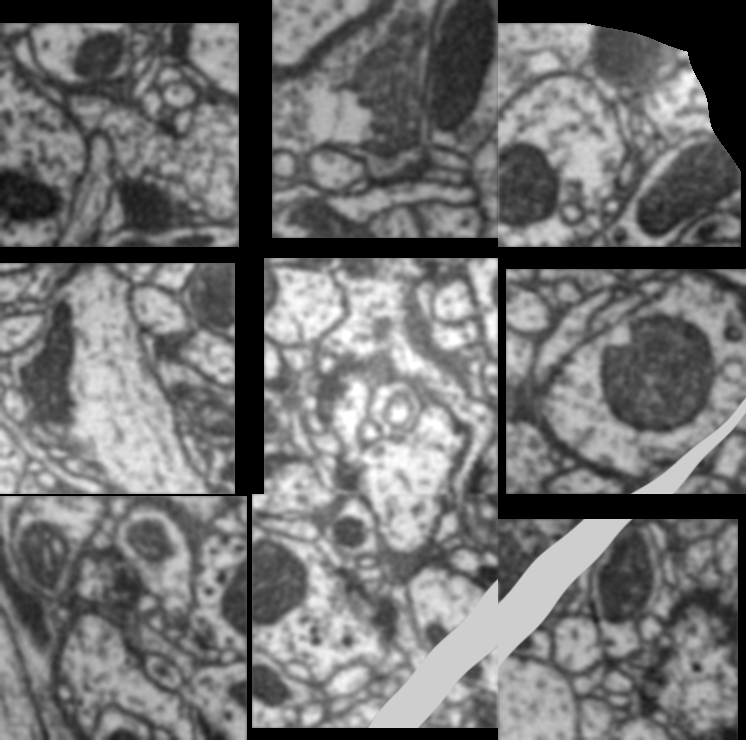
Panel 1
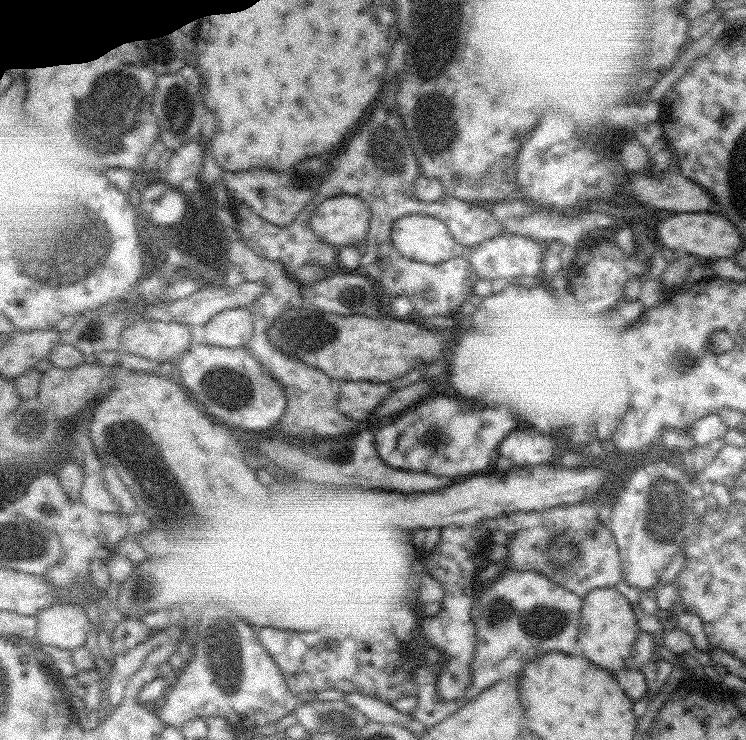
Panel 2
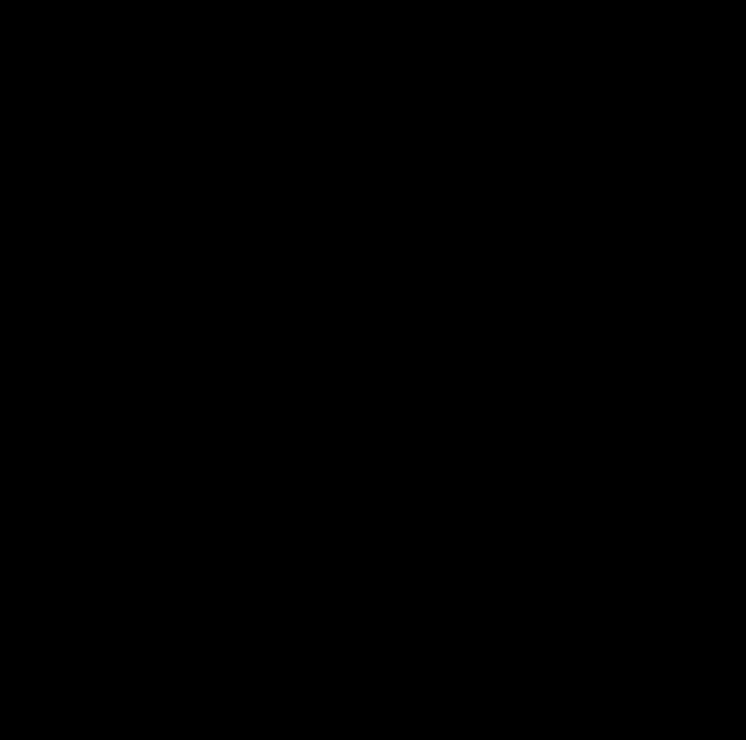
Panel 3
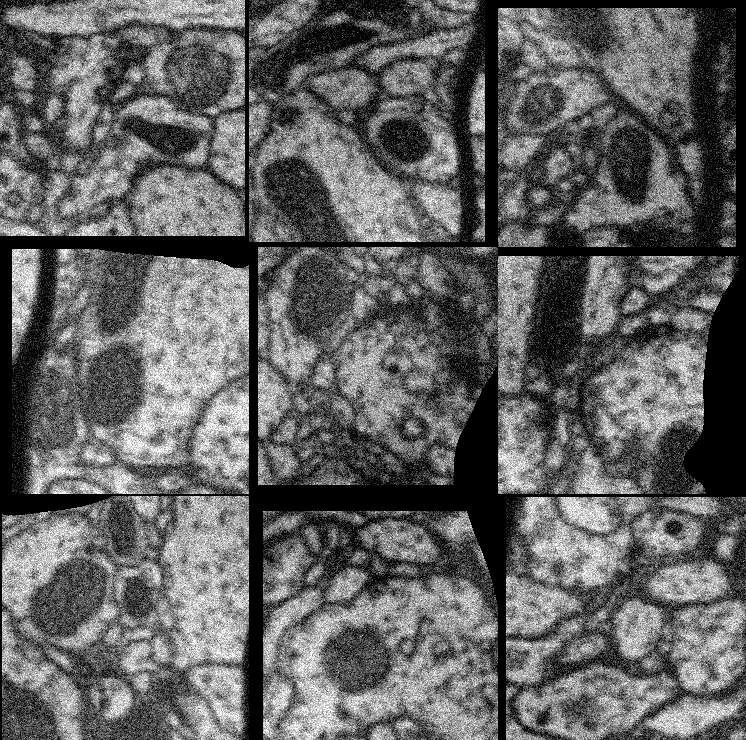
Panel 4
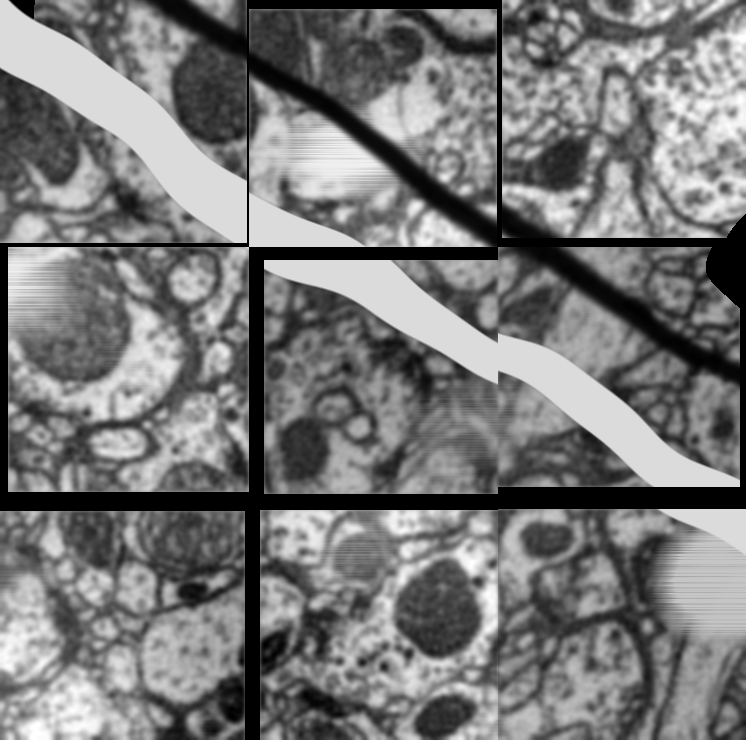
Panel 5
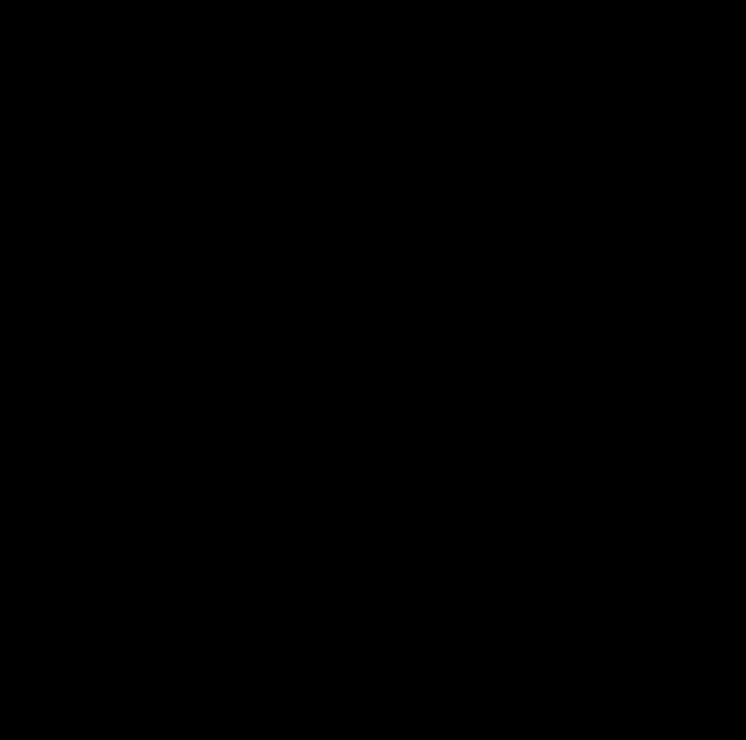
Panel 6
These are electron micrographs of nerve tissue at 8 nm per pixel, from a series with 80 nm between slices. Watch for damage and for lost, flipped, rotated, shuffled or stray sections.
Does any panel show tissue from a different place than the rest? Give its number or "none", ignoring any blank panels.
none

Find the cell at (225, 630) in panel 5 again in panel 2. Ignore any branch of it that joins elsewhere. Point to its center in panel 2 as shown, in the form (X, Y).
(581, 713)

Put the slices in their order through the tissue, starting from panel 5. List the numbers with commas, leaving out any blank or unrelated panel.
5, 1, 4, 2

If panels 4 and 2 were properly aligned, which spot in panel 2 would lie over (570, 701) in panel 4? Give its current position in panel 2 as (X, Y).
(420, 436)

